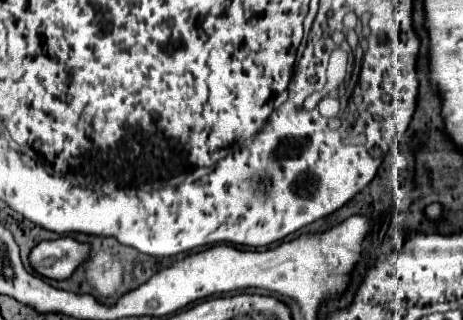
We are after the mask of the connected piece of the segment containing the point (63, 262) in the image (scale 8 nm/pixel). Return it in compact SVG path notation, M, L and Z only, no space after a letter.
M60 237L56 241L42 241L38 243L32 253L30 261L32 267L48 279L68 279L76 267L82 265L90 257L90 245L80 243L72 237Z

